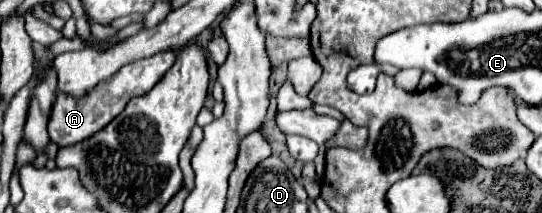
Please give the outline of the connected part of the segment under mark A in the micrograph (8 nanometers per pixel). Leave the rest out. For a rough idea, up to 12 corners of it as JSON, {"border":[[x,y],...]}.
{"border":[[176,54],[130,62],[74,98],[58,90],[48,122],[64,148],[90,138],[172,68]]}

